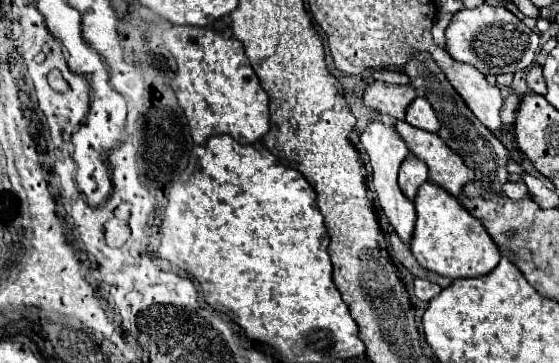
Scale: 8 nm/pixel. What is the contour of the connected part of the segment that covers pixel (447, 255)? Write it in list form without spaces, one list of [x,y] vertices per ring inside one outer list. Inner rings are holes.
[[[424,182],[418,188],[414,206],[416,224],[410,240],[410,250],[414,258],[420,262],[420,266],[440,276],[448,276],[452,280],[484,276],[498,266],[502,254],[494,240],[488,236],[484,226],[444,188],[440,188],[434,182]]]

